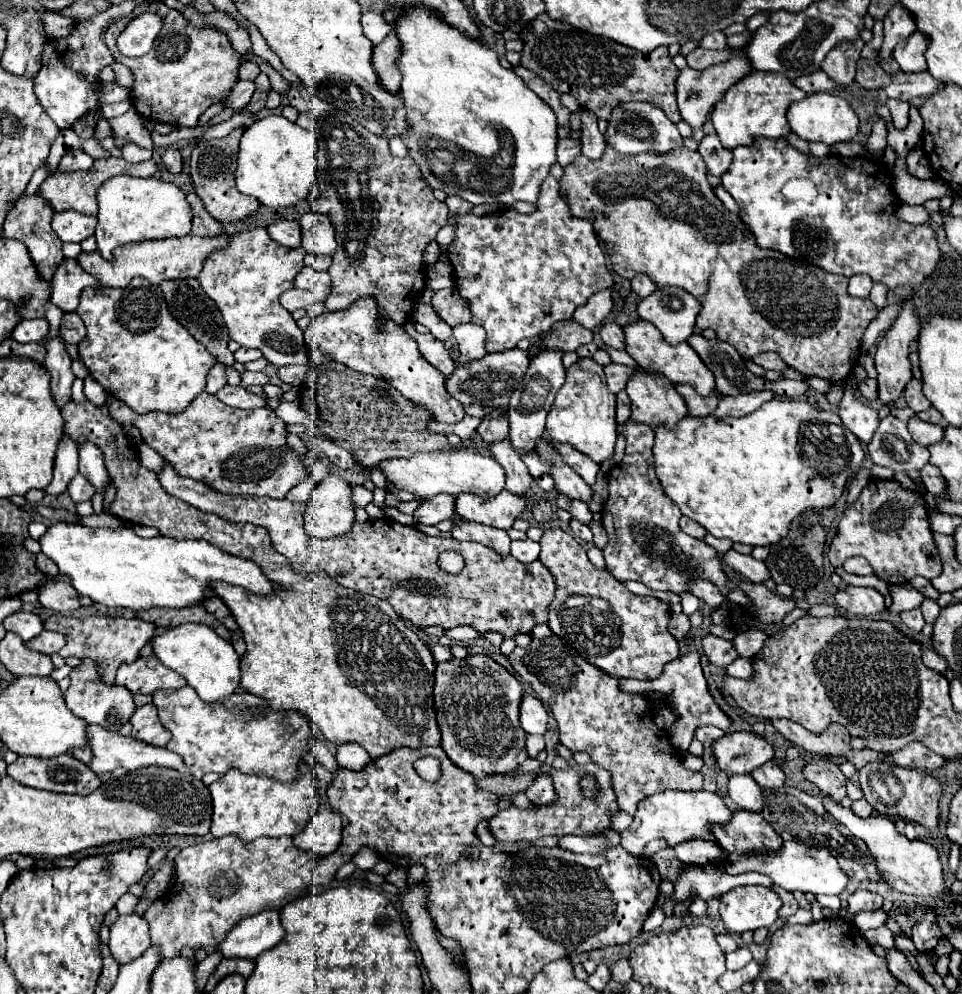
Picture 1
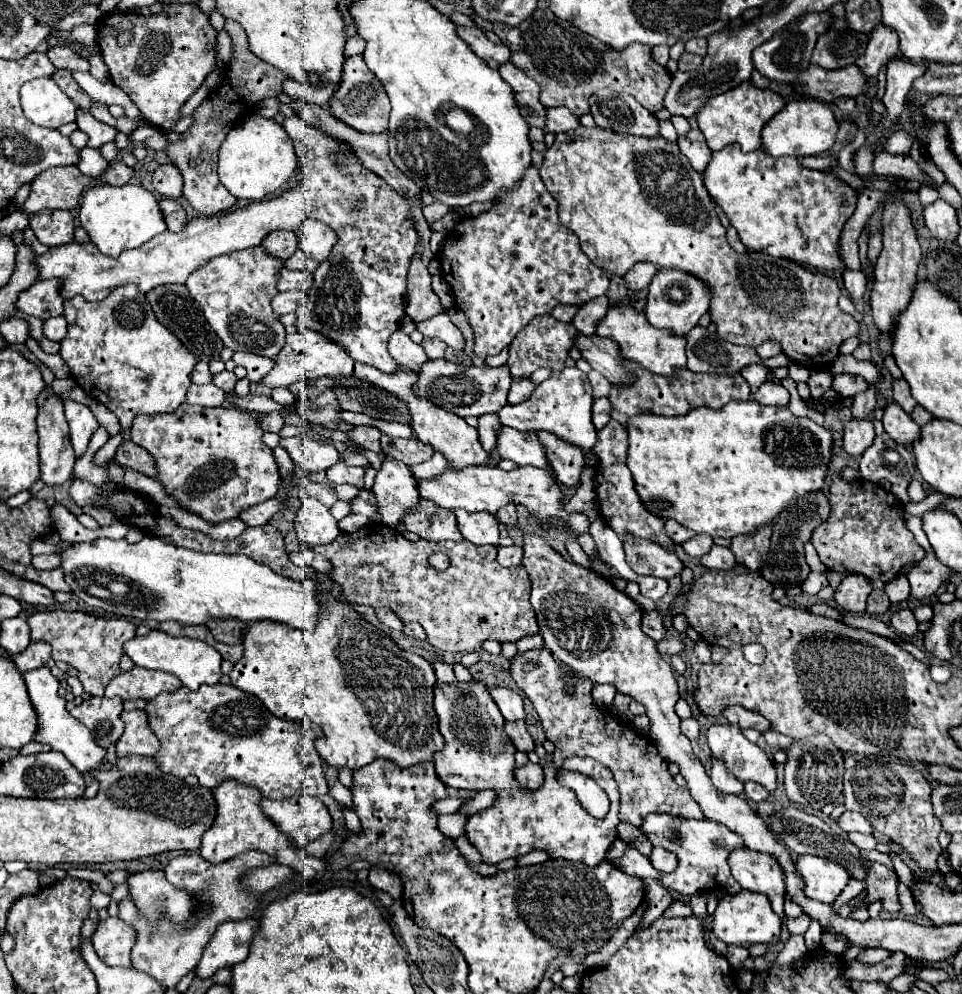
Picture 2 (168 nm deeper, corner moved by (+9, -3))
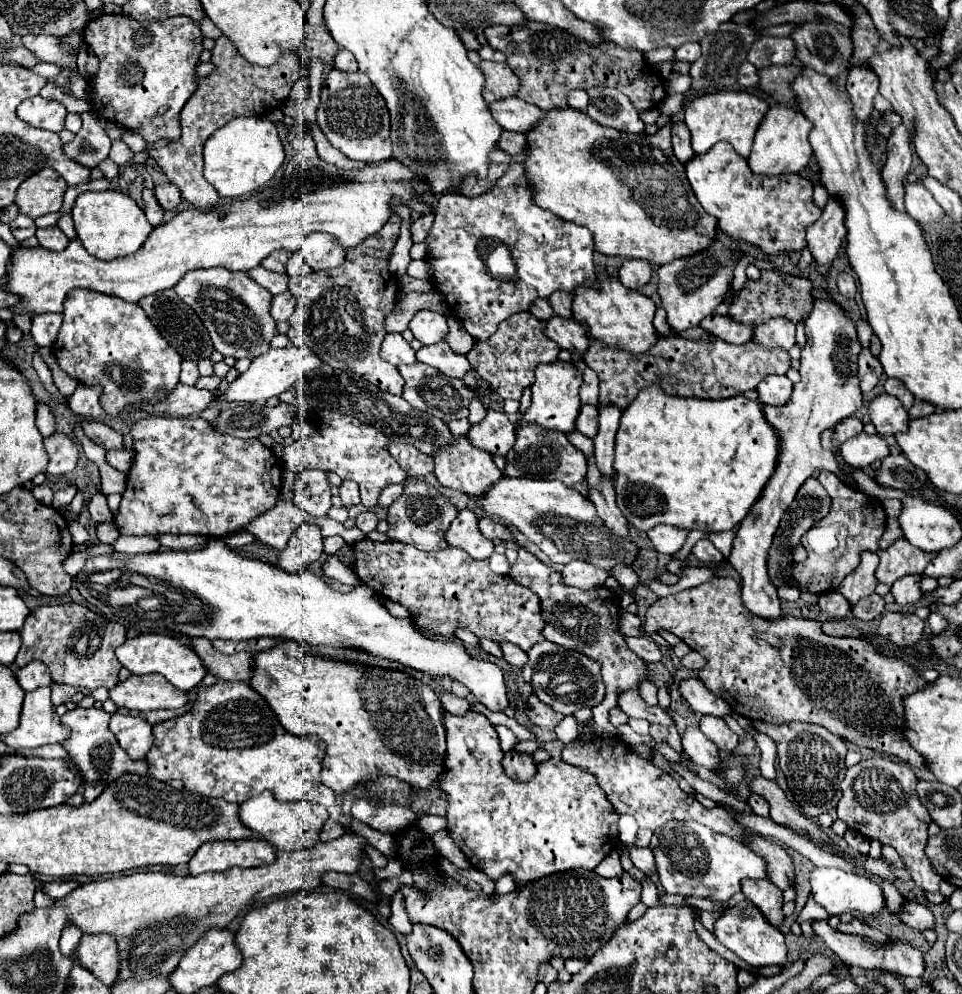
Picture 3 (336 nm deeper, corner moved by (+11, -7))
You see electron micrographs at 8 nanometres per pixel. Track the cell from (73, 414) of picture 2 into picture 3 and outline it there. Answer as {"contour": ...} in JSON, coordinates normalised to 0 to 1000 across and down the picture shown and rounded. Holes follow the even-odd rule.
{"contour":[[[82,384],[80,392],[72,400],[72,410],[78,419],[86,423],[101,423],[103,416],[107,414],[103,400],[105,400],[105,388],[93,388]]]}

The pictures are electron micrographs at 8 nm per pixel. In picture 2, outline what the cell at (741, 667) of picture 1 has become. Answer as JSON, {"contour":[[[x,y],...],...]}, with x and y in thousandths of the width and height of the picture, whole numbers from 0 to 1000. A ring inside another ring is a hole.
{"contour":[[[727,644],[727,646],[722,646],[722,652],[720,652],[720,656],[725,658],[725,662],[731,666],[731,668],[743,668],[739,662],[737,662],[737,648],[735,646],[731,646],[731,644]]]}

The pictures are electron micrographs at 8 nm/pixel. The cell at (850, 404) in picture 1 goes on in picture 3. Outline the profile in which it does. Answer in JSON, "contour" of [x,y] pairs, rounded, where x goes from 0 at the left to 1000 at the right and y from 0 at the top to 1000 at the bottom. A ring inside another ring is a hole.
{"contour":[[[895,435],[893,439],[887,439],[874,447],[874,459],[887,471],[901,471],[907,465],[922,461],[924,449],[916,439]]]}

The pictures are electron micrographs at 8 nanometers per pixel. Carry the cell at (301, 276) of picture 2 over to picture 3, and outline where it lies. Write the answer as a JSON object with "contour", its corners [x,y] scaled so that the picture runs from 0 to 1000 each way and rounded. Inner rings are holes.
{"contour":[[[267,268],[263,272],[257,274],[259,280],[263,280],[267,286],[271,286],[273,290],[278,290],[282,296],[292,296],[300,290],[300,278],[298,276],[286,276],[275,272],[273,268]]]}

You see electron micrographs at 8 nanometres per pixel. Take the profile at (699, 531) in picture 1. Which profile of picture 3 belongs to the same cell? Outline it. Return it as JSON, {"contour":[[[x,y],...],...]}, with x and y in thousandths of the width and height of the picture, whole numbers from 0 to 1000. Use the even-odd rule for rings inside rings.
{"contour":[[[685,527],[685,529],[677,531],[673,535],[673,539],[679,545],[681,553],[687,555],[687,557],[702,557],[702,555],[706,555],[708,549],[714,543],[714,535],[712,533],[702,531],[702,529],[691,529],[691,527]]]}

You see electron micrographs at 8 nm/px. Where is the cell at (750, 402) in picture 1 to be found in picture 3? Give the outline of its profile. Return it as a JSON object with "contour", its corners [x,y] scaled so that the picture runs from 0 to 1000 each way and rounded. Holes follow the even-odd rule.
{"contour":[[[799,378],[789,388],[789,404],[801,408],[814,408],[822,398],[824,384],[818,378]]]}

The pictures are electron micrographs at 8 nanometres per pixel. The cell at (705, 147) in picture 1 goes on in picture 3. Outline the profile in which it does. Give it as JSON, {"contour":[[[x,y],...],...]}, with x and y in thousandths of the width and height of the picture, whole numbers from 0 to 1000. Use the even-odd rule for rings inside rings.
{"contour":[[[706,121],[698,127],[698,147],[700,147],[700,155],[704,157],[706,163],[714,163],[722,157],[720,149],[718,149],[718,139],[716,139],[716,131],[714,127]]]}

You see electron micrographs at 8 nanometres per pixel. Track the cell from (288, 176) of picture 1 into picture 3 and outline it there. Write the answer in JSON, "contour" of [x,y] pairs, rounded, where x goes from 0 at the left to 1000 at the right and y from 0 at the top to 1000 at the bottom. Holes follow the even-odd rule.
{"contour":[[[242,119],[232,129],[223,131],[211,149],[211,177],[232,199],[246,199],[275,187],[296,161],[296,153],[288,129],[278,119]]]}

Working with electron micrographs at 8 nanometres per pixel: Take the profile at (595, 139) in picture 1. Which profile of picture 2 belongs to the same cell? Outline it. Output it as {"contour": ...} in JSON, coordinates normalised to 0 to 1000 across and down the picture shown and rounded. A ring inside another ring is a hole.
{"contour":[[[581,107],[581,109],[569,109],[569,131],[573,133],[591,133],[602,129],[602,119],[594,115],[594,111]]]}

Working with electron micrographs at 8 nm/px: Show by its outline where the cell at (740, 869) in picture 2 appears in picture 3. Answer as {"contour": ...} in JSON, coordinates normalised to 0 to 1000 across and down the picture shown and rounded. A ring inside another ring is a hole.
{"contour":[[[774,885],[772,899],[787,913],[791,913],[791,920],[797,924],[797,928],[801,932],[812,934],[812,930],[816,926],[816,922],[812,918],[812,911],[814,911],[812,893],[808,893],[801,885]]]}

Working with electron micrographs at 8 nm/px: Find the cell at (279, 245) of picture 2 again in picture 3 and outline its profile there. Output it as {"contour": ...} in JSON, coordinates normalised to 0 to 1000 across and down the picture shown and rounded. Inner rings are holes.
{"contour":[[[292,252],[292,254],[284,254],[284,256],[280,256],[280,260],[275,260],[275,262],[271,264],[271,268],[278,270],[278,272],[282,272],[282,274],[296,276],[296,266],[298,266],[300,258],[302,258],[302,256],[296,254],[296,252]]]}

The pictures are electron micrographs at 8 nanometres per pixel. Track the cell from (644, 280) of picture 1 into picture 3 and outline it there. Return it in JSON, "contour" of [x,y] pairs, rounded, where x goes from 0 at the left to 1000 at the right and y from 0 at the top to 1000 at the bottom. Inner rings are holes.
{"contour":[[[650,262],[643,270],[643,282],[650,290],[666,290],[677,282],[677,268],[670,262]]]}

